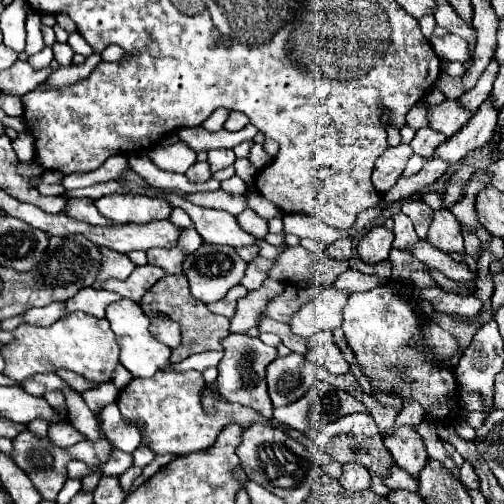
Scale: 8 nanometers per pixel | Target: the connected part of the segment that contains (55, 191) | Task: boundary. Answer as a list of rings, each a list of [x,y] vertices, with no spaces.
[[[42,177],[38,178],[37,190],[44,196],[60,196],[66,189],[62,185],[48,185],[42,182]]]

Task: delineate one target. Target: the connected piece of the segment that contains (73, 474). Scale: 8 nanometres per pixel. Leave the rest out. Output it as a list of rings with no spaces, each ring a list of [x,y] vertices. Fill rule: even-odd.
[[[72,460],[68,464],[68,476],[70,478],[84,478],[88,474],[88,464],[82,464],[80,460]]]

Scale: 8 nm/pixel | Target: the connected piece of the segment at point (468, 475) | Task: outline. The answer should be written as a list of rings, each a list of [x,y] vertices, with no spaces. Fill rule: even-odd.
[[[464,462],[462,468],[460,468],[460,474],[462,474],[462,484],[466,488],[480,488],[480,480],[478,480],[478,474],[474,470],[474,466],[470,462]]]

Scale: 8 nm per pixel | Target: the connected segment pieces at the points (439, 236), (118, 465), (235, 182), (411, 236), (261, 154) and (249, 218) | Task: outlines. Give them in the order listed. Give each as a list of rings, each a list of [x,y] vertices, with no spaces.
[[[448,208],[438,210],[434,214],[434,220],[432,220],[432,226],[428,230],[426,240],[432,246],[436,246],[438,250],[442,250],[442,252],[458,252],[462,254],[469,268],[474,271],[477,270],[476,261],[465,252],[460,224],[458,224],[458,220],[454,218],[454,214]]]
[[[116,450],[112,460],[108,460],[104,466],[102,466],[102,474],[108,474],[108,476],[120,476],[124,474],[134,462],[134,456],[128,454],[128,452],[122,452],[122,450]]]
[[[236,174],[222,182],[222,190],[226,190],[226,192],[236,192],[238,194],[238,192],[244,192],[244,188],[248,188],[246,182],[240,176],[236,176]]]
[[[402,212],[394,214],[392,220],[394,220],[394,248],[404,250],[406,246],[418,242],[418,236],[416,236],[416,232],[414,232],[412,220],[408,220]]]
[[[254,144],[252,146],[252,150],[250,150],[250,156],[248,156],[248,160],[258,168],[258,170],[262,170],[264,166],[268,166],[270,162],[272,162],[272,158],[264,152],[264,148],[260,146],[260,144]]]
[[[244,210],[242,214],[236,216],[238,222],[242,224],[242,228],[246,228],[246,232],[254,232],[254,236],[264,238],[268,234],[268,222],[264,218],[260,218],[254,210]]]

